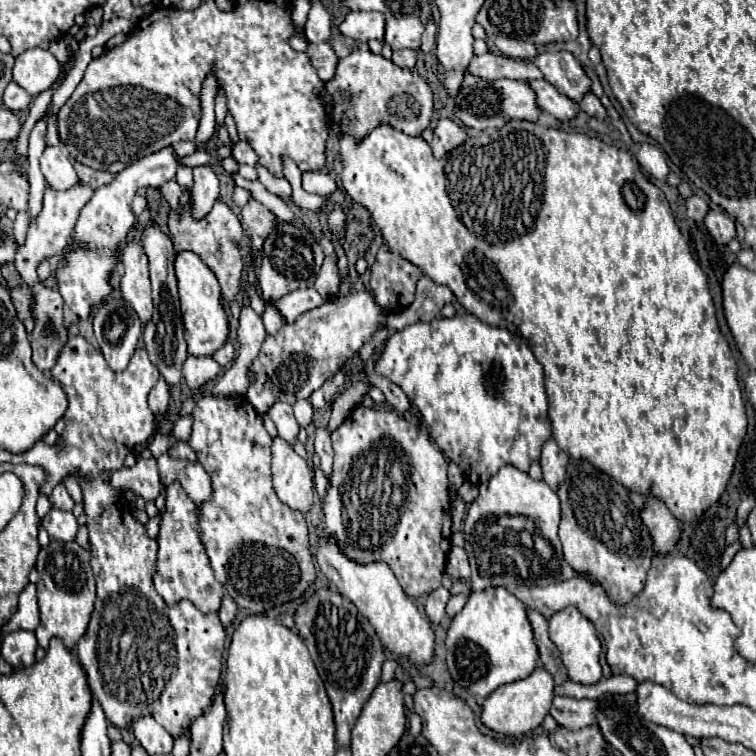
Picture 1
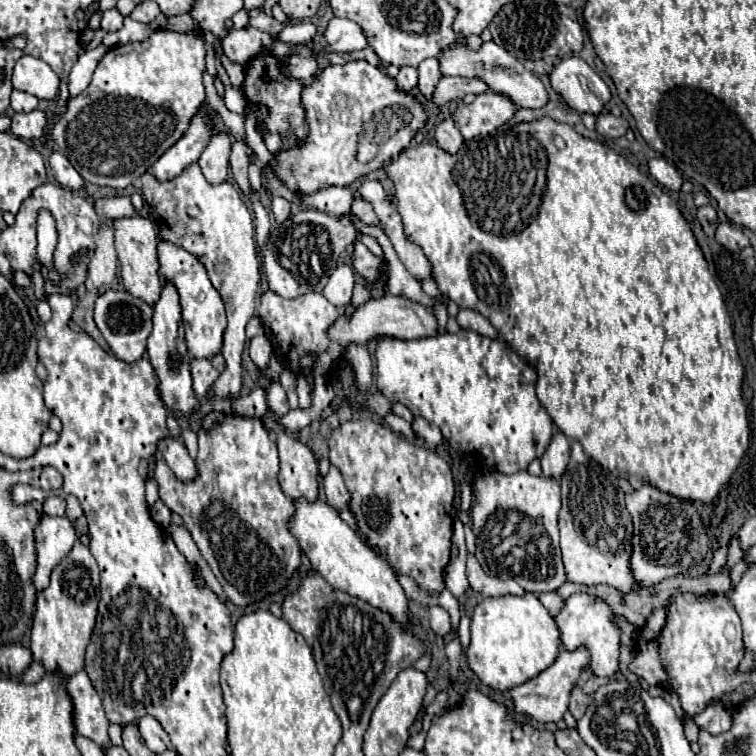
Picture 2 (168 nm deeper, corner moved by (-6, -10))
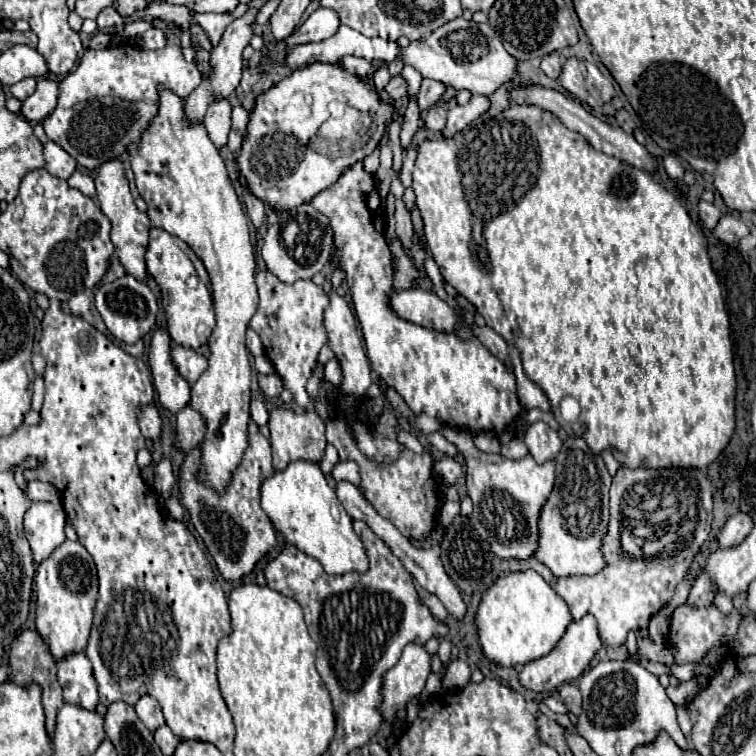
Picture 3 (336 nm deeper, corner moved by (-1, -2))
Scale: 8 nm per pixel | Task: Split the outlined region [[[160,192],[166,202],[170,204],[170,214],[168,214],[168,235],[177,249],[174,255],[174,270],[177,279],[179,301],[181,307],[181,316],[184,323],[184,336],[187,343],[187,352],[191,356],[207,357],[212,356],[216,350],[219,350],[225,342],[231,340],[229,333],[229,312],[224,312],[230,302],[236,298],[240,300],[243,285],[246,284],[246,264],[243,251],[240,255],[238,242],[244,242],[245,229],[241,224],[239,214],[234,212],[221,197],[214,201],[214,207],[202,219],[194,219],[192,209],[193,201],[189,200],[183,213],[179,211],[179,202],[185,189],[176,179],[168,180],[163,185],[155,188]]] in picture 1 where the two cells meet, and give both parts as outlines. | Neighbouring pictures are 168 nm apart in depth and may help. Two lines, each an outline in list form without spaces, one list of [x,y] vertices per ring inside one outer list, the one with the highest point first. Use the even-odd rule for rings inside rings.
[[[176,179],[168,180],[163,185],[155,188],[160,192],[166,202],[170,204],[170,214],[168,214],[168,235],[173,242],[173,246],[177,251],[189,250],[198,255],[202,262],[212,270],[218,283],[220,283],[221,295],[223,303],[230,307],[230,302],[234,302],[236,298],[240,300],[243,285],[246,284],[246,264],[243,251],[240,255],[238,242],[244,242],[245,229],[241,224],[239,214],[234,212],[221,197],[214,201],[214,207],[202,219],[194,219],[192,209],[193,201],[189,200],[183,213],[179,211],[179,202],[185,189]]]
[[[189,250],[177,251],[174,255],[174,270],[177,279],[181,316],[184,323],[184,336],[187,352],[191,356],[212,356],[225,342],[231,340],[229,333],[229,312],[223,303],[220,283],[216,276],[202,262],[197,254]]]

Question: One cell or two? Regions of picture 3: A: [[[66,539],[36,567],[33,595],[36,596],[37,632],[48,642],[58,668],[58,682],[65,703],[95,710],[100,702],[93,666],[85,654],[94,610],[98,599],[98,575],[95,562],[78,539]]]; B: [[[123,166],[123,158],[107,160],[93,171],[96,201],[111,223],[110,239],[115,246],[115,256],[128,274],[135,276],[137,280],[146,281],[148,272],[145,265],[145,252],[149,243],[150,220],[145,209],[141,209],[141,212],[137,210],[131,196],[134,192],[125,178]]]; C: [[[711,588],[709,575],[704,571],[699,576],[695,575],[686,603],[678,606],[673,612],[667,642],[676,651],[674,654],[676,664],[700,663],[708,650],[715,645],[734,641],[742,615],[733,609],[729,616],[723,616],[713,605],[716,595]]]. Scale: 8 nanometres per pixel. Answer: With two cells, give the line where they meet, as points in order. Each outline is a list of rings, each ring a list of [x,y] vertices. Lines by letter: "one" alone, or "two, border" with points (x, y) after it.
A: two, border (84, 651), (70, 652), (56, 661)
B: one
C: two, border (686, 602), (695, 608), (712, 605)

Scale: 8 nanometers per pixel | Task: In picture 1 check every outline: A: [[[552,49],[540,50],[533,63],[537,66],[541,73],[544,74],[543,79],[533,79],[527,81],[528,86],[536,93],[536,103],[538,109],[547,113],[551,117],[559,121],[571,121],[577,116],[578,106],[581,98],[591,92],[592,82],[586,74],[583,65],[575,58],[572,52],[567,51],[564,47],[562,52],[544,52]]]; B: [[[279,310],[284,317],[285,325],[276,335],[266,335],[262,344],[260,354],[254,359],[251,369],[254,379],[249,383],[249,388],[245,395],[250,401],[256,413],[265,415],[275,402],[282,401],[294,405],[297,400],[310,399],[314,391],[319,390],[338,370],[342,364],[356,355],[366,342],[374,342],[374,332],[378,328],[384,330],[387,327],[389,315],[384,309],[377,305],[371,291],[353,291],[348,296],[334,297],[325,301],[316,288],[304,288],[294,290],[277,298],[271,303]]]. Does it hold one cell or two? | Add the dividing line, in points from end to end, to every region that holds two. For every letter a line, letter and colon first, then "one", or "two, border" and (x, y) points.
A: two, border (543, 79), (547, 79), (576, 105)
B: two, border (324, 301), (302, 313), (292, 322), (285, 323)

